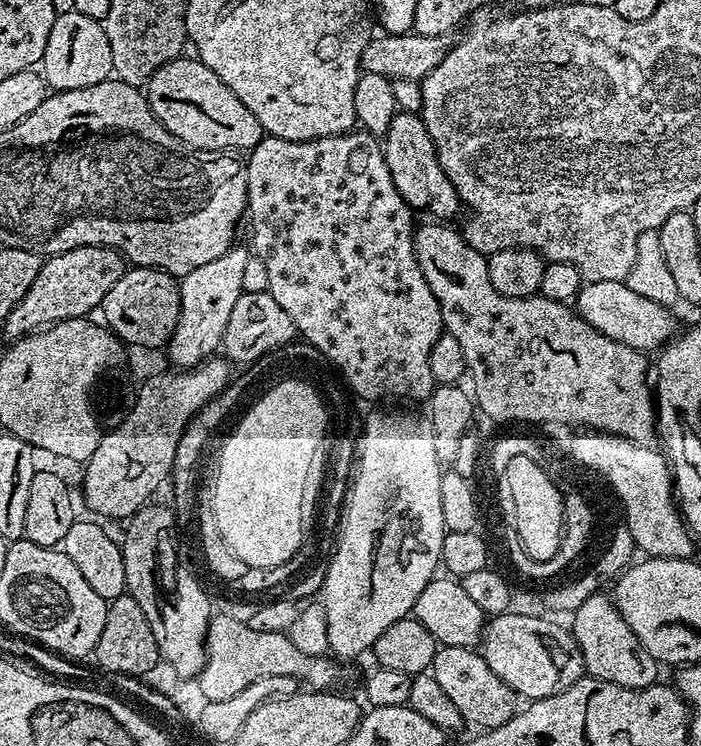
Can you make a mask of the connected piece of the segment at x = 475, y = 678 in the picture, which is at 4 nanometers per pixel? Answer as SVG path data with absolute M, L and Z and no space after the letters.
M455 646L441 647L437 651L436 657L432 659L430 671L436 677L438 686L444 691L447 703L456 707L467 723L469 720L472 724L481 724L479 727L484 730L497 728L506 722L510 722L510 718L515 716L518 711L518 705L516 705L518 692L516 688L509 685L503 677L496 674L489 664L484 661L483 655L479 651Z

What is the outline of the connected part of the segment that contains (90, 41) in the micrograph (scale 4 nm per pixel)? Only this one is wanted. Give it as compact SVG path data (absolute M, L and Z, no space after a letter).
M75 10L57 15L56 21L52 23L42 59L42 75L47 87L57 92L103 84L113 75L114 61L103 23L94 18L86 18L86 14L78 14Z

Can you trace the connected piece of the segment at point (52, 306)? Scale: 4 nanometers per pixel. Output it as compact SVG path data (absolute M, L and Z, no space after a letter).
M90 244L53 255L40 265L30 290L7 315L2 328L8 338L19 338L60 320L81 319L103 303L106 291L127 271L124 254L113 245Z

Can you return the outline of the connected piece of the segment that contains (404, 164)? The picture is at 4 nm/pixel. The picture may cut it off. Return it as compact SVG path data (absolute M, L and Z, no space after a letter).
M397 111L382 147L386 162L390 166L390 174L394 178L394 186L400 191L409 208L429 208L438 216L452 216L461 208L462 201L456 194L456 188L446 178L436 157L430 134L417 113Z

